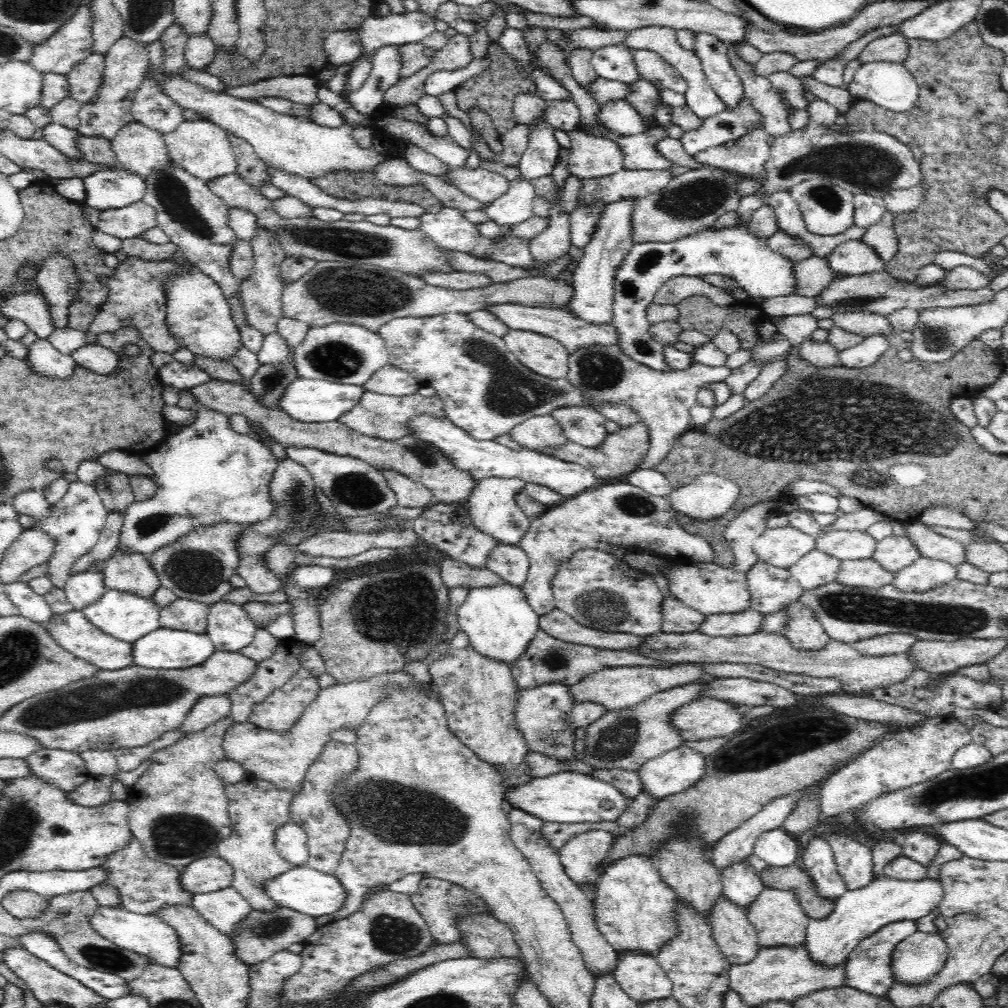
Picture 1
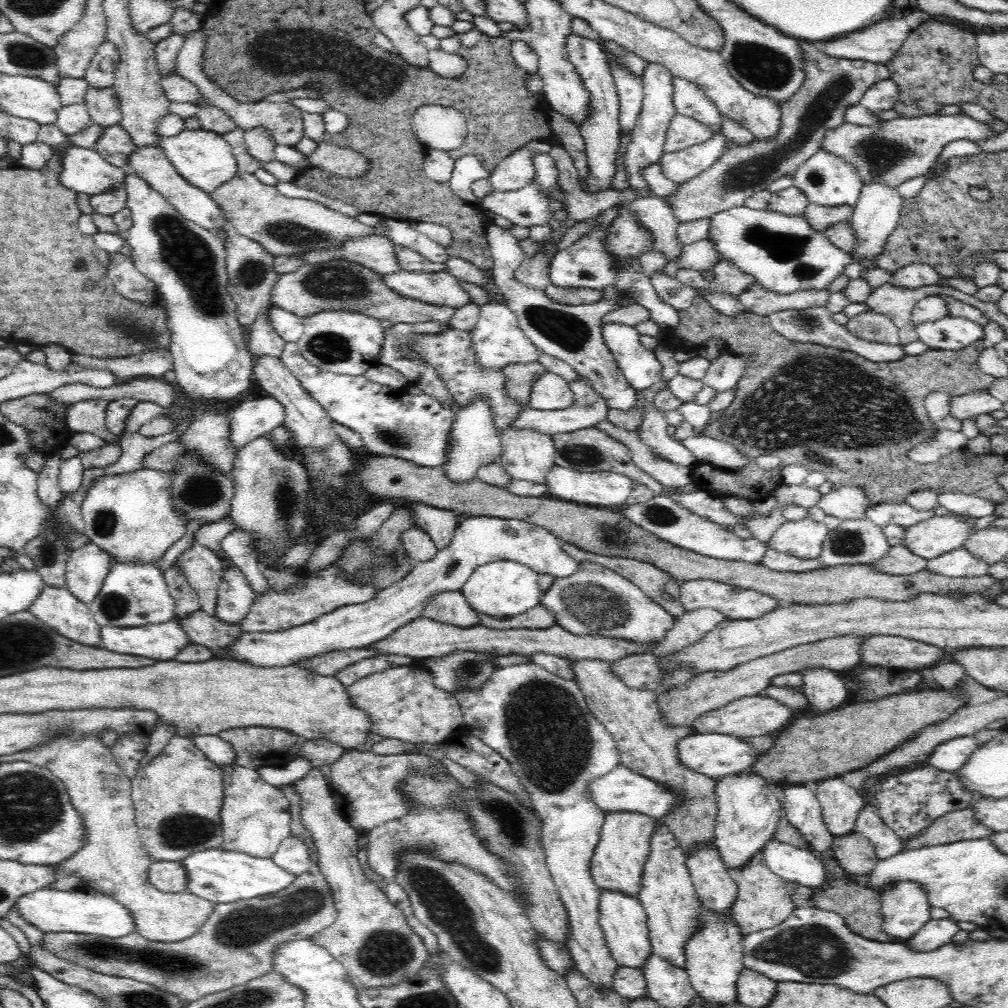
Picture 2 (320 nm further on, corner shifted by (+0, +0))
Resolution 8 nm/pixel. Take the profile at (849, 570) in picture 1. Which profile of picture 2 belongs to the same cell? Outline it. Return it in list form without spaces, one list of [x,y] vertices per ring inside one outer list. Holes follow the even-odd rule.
[[[904,543],[891,546],[888,554],[873,563],[874,569],[892,575],[909,575],[926,569],[928,559],[918,556],[908,549]]]

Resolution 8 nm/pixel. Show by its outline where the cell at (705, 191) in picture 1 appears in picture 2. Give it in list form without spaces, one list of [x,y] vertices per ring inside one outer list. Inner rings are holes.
[[[799,42],[806,60],[806,76],[798,92],[780,105],[780,131],[771,139],[756,137],[749,145],[733,145],[708,170],[678,185],[674,196],[664,198],[666,205],[674,209],[678,224],[710,219],[714,214],[742,206],[746,198],[766,190],[778,178],[794,175],[801,164],[816,154],[826,131],[845,124],[847,109],[860,103],[864,92],[876,82],[891,78],[891,71],[884,64],[834,58],[820,50],[817,43]]]

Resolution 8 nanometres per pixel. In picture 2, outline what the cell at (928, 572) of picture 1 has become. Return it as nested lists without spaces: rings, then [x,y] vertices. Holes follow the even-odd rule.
[[[964,547],[945,552],[926,564],[928,571],[952,578],[984,576],[988,574],[988,568],[988,561],[976,557]]]

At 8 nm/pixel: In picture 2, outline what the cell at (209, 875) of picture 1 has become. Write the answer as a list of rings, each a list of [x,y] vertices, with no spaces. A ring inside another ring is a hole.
[[[153,861],[148,872],[149,882],[162,892],[177,893],[187,890],[187,872],[180,862]]]

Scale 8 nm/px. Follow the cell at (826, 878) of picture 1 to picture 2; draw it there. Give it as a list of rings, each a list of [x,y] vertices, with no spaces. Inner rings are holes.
[[[782,783],[783,814],[808,840],[809,848],[826,852],[831,850],[833,834],[823,819],[822,805],[804,783]]]

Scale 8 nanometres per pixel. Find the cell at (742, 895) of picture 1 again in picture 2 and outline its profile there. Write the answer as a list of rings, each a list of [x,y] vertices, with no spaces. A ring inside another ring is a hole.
[[[750,772],[728,773],[716,779],[715,793],[718,812],[713,832],[714,844],[726,867],[743,867],[767,842],[773,840],[778,822],[784,816],[782,804],[772,792],[770,783]]]

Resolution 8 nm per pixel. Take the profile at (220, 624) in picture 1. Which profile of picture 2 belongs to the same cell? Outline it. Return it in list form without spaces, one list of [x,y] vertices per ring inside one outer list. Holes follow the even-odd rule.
[[[227,564],[221,577],[215,617],[238,624],[248,614],[256,595],[250,581],[236,565]]]

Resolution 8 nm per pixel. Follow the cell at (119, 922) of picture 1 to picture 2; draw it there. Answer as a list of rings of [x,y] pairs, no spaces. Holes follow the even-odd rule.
[[[52,886],[39,888],[37,891],[22,895],[13,904],[13,908],[21,914],[21,917],[42,933],[48,932],[74,932],[76,934],[88,934],[106,936],[108,938],[120,938],[136,932],[132,913],[111,896],[90,888],[80,888],[61,891]]]

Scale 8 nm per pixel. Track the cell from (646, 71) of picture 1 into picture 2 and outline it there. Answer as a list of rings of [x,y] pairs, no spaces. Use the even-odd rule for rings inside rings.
[[[674,76],[673,103],[678,115],[688,116],[710,131],[720,132],[723,116],[704,89],[685,78]]]

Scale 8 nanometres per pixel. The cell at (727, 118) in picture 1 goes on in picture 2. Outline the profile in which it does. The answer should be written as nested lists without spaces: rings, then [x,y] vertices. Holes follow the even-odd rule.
[[[674,116],[666,133],[664,152],[676,152],[700,144],[716,133],[700,122],[685,116]]]

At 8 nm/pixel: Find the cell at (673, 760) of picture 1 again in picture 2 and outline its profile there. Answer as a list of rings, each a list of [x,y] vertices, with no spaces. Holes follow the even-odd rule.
[[[697,733],[680,740],[678,755],[680,755],[680,763],[684,763],[684,767],[716,780],[728,773],[747,772],[756,762],[759,753],[752,744],[746,742],[746,739],[738,736],[722,733]]]

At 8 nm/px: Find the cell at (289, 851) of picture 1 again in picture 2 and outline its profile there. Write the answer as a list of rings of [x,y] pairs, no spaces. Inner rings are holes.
[[[297,836],[282,840],[271,859],[280,868],[296,875],[306,872],[310,866],[308,847],[303,843],[303,838]]]

